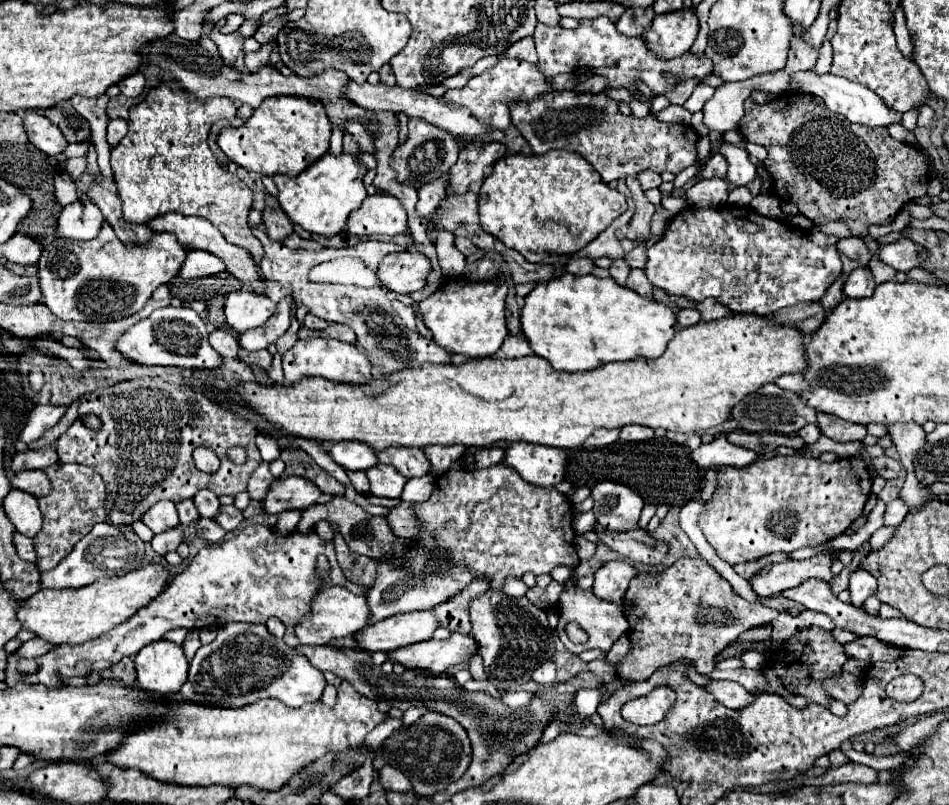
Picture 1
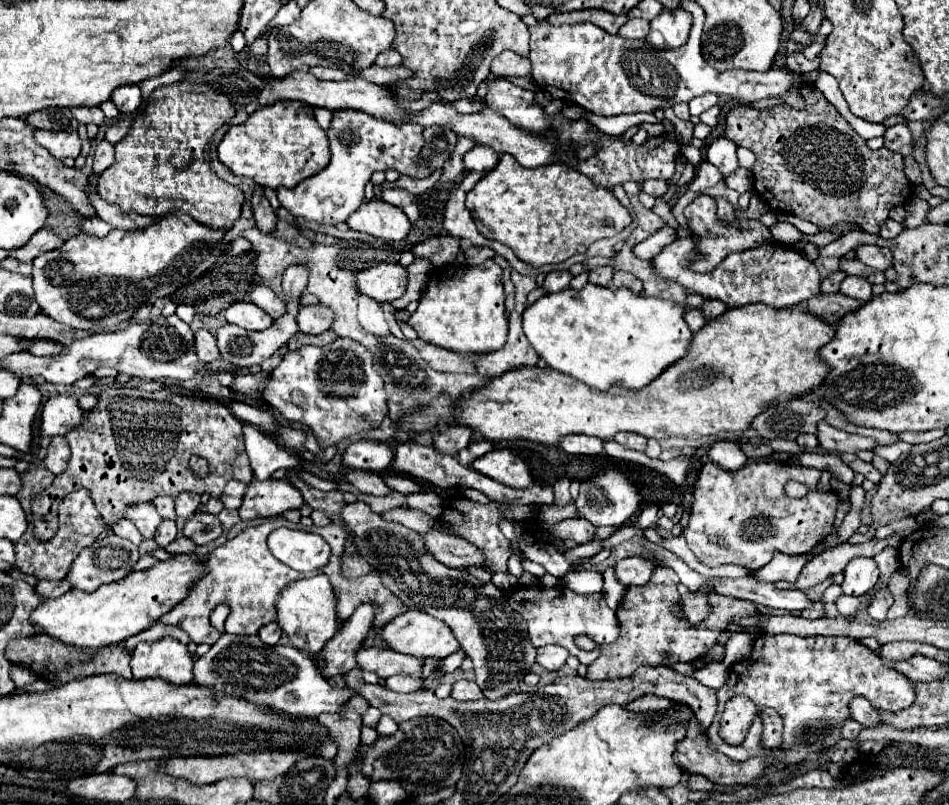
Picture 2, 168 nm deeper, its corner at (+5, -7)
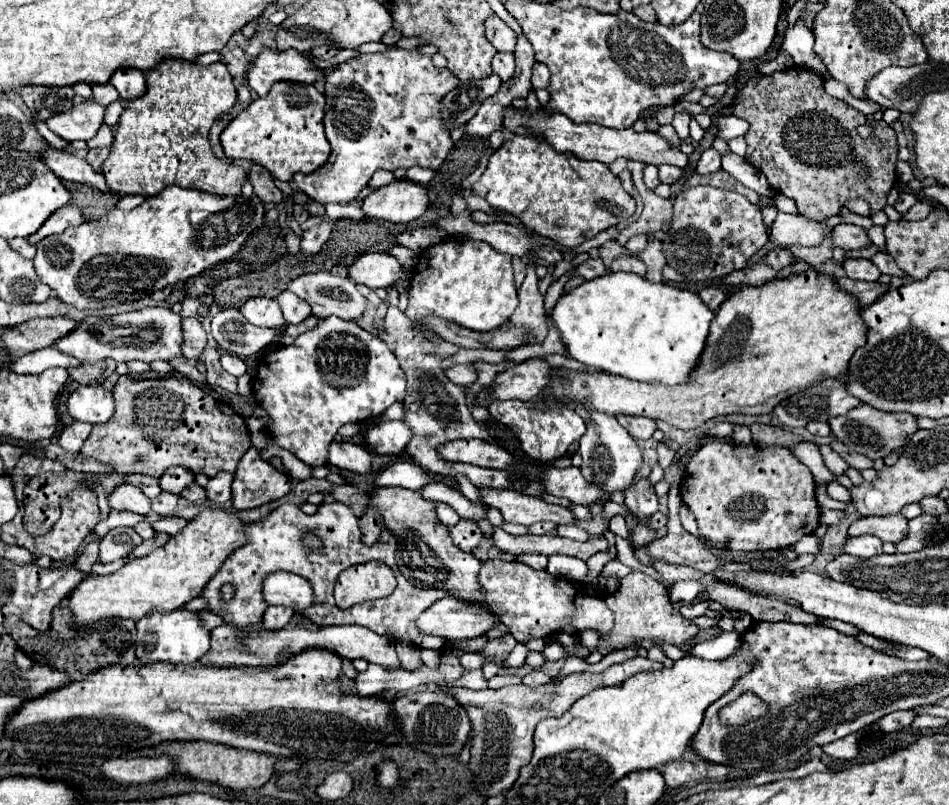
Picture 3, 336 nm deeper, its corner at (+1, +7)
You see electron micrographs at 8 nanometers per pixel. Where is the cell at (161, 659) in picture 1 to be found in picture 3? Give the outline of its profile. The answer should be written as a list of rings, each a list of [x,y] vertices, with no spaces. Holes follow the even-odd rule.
[[[175,610],[169,614],[151,612],[137,622],[137,658],[143,664],[151,662],[171,662],[171,664],[193,664],[197,662],[209,648],[209,634],[211,630],[203,628],[201,618],[197,612],[191,610]]]

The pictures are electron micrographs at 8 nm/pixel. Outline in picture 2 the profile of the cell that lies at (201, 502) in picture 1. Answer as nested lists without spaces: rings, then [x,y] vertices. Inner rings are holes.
[[[183,492],[175,498],[175,508],[177,508],[177,516],[181,518],[191,518],[197,508],[201,504],[201,496],[199,494],[191,494],[191,492]]]

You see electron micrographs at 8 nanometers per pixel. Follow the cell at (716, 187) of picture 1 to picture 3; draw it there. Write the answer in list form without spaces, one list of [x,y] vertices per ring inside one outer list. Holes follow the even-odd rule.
[[[695,186],[683,190],[673,200],[673,222],[663,240],[663,254],[671,268],[689,282],[721,280],[733,270],[747,266],[751,256],[769,240],[761,220],[761,208],[737,192],[713,186]]]

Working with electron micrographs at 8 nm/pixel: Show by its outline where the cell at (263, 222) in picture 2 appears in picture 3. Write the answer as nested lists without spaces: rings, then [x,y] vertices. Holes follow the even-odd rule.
[[[253,164],[249,170],[249,180],[255,188],[255,194],[263,200],[263,202],[281,202],[283,194],[281,190],[273,184],[273,176],[259,164]]]

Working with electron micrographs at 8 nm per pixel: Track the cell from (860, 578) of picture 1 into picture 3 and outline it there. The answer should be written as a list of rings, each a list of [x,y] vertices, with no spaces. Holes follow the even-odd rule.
[[[857,536],[857,538],[847,538],[841,544],[843,552],[859,556],[859,558],[873,558],[881,554],[881,540],[877,536]]]

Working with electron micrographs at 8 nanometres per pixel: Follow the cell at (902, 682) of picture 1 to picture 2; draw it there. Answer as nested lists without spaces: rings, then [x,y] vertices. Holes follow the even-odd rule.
[[[763,634],[755,640],[753,644],[753,652],[751,652],[751,658],[749,658],[749,664],[747,660],[743,664],[737,664],[731,668],[731,674],[725,682],[723,688],[719,688],[717,696],[719,696],[719,708],[717,708],[717,714],[713,718],[713,724],[707,728],[707,734],[709,734],[709,740],[711,744],[723,752],[725,756],[729,756],[731,760],[737,760],[737,762],[743,762],[747,758],[753,758],[753,756],[763,756],[765,750],[761,748],[761,734],[759,730],[749,730],[743,744],[739,746],[733,746],[733,744],[727,744],[721,734],[719,734],[719,726],[721,726],[721,714],[725,710],[725,704],[737,696],[737,694],[743,694],[747,696],[749,700],[753,700],[755,706],[763,708],[763,706],[769,706],[769,708],[775,708],[781,718],[783,718],[783,750],[785,750],[785,762],[791,766],[799,760],[803,760],[807,754],[811,752],[819,752],[823,748],[829,748],[833,744],[839,742],[841,738],[841,722],[849,718],[849,710],[847,710],[847,704],[849,704],[849,698],[857,696],[857,694],[863,694],[873,708],[877,710],[891,710],[891,712],[899,712],[903,708],[909,708],[915,700],[915,692],[913,692],[913,686],[911,686],[911,680],[907,680],[903,674],[895,672],[893,668],[889,668],[875,652],[871,652],[869,648],[865,648],[863,644],[851,640],[851,638],[831,638],[831,636],[795,636],[795,634]]]

